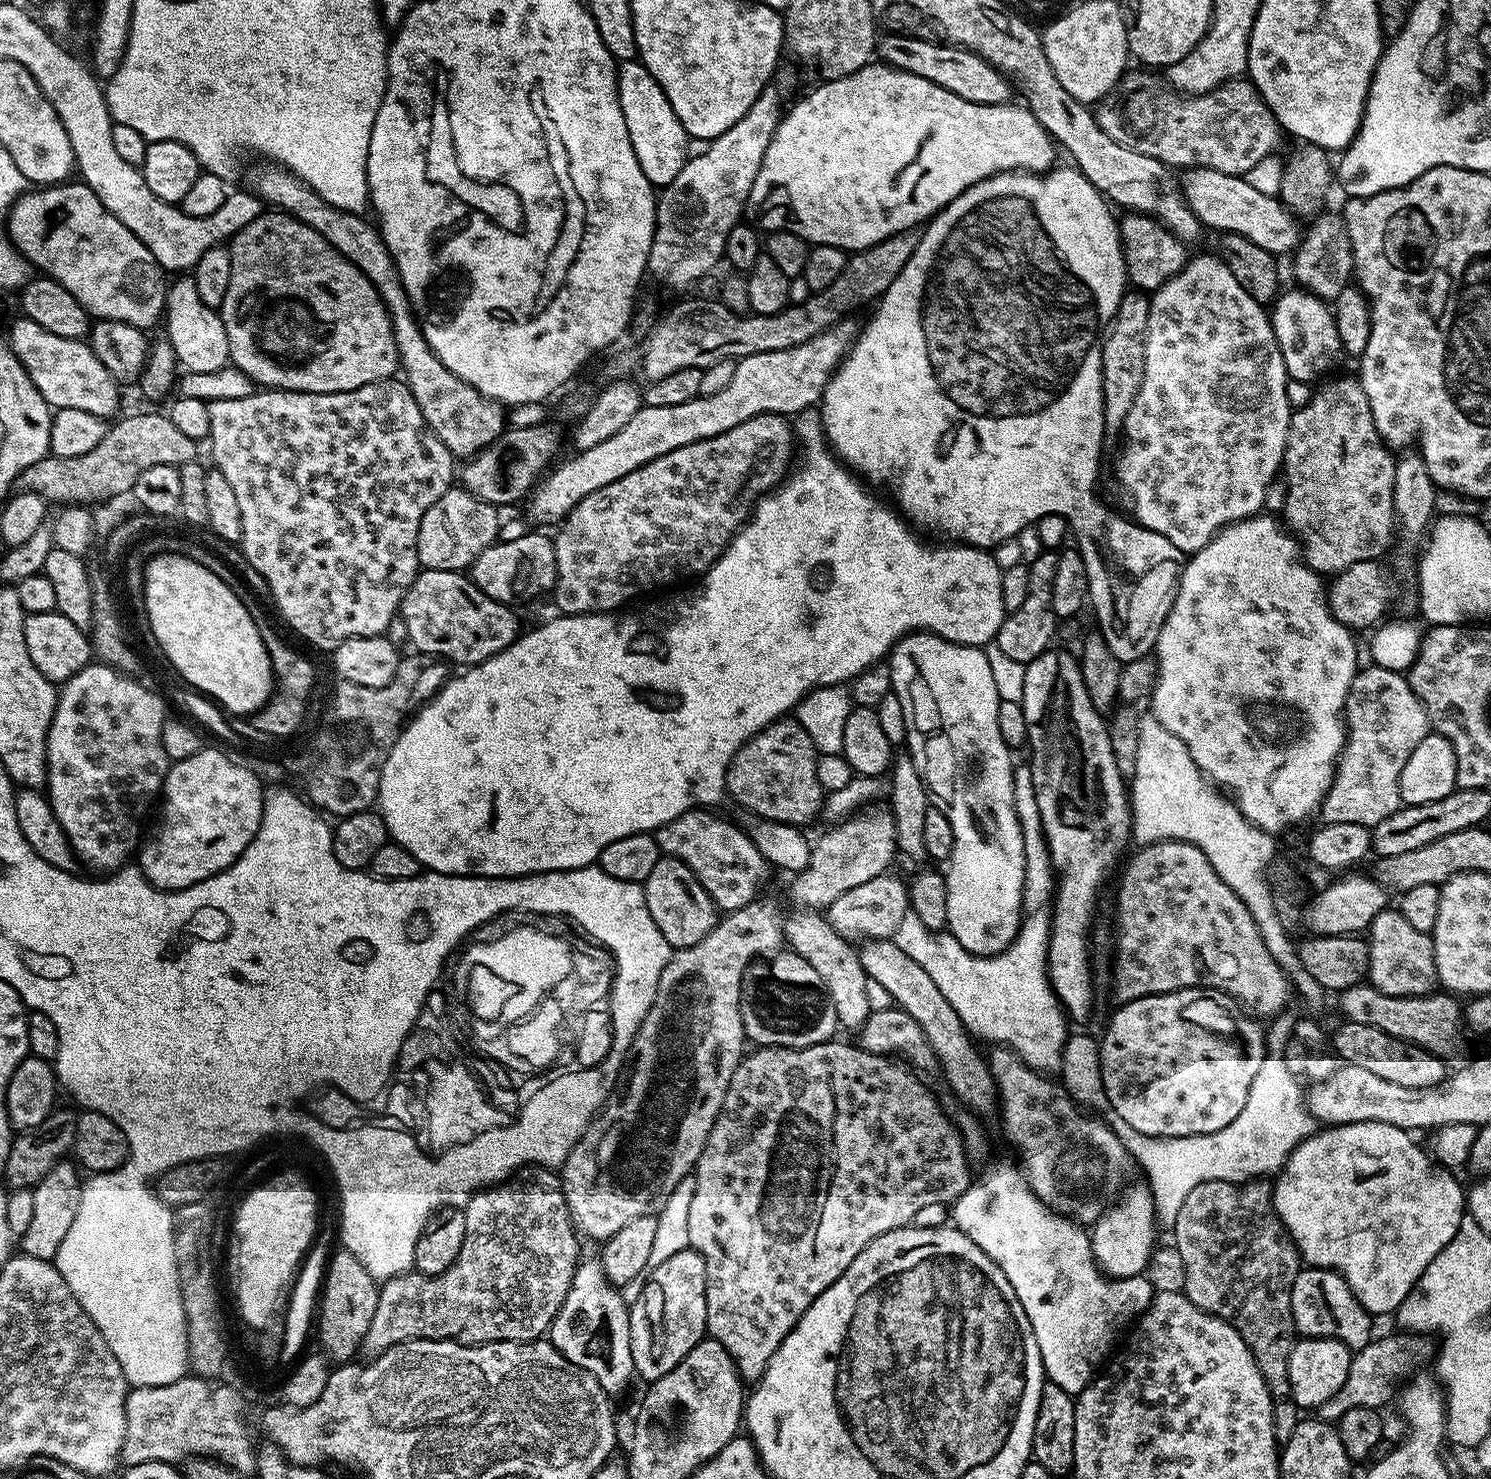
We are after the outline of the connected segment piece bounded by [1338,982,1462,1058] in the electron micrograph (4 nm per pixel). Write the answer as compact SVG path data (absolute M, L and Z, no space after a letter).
M1361 982L1339 993L1343 1019L1353 1024L1374 1026L1386 1034L1407 1044L1417 1044L1427 1052L1441 1058L1448 1055L1460 1044L1462 1032L1462 1004L1452 994L1429 994L1427 996L1387 996L1382 990L1372 987L1371 983Z

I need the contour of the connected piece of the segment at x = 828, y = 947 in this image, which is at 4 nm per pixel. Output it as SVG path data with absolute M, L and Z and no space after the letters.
M796 910L783 925L784 940L791 951L797 952L822 978L822 986L827 990L830 1002L834 1006L836 1023L841 1029L859 1030L868 1020L872 1011L870 1002L866 1002L866 982L868 975L862 970L859 951L843 936L839 936L823 915L812 910Z

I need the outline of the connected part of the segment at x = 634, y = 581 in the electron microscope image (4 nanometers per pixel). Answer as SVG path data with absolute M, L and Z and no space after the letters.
M762 414L734 426L734 430L726 430L714 438L706 438L702 442L690 442L690 446L678 446L678 450L670 450L670 454L662 454L662 458L654 458L654 462L646 462L638 470L626 474L626 478L618 478L618 482L610 482L610 486L602 486L602 490L594 490L582 502L574 506L574 510L564 517L562 523L555 529L554 543L556 545L556 596L557 613L566 616L584 616L587 612L614 612L625 607L627 600L640 596L643 592L652 592L655 588L664 588L675 580L684 580L687 576L703 577L712 567L712 563L720 557L733 536L744 527L745 520L752 514L756 501L761 496L772 491L789 475L788 463L794 456L794 428L789 417L778 414Z

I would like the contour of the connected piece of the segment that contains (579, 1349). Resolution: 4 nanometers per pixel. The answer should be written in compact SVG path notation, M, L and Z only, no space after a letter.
M581 1259L574 1280L566 1294L566 1302L552 1320L546 1336L550 1343L586 1374L594 1374L609 1397L616 1395L634 1380L634 1354L630 1354L629 1305L620 1297L621 1289L606 1278L599 1259Z

